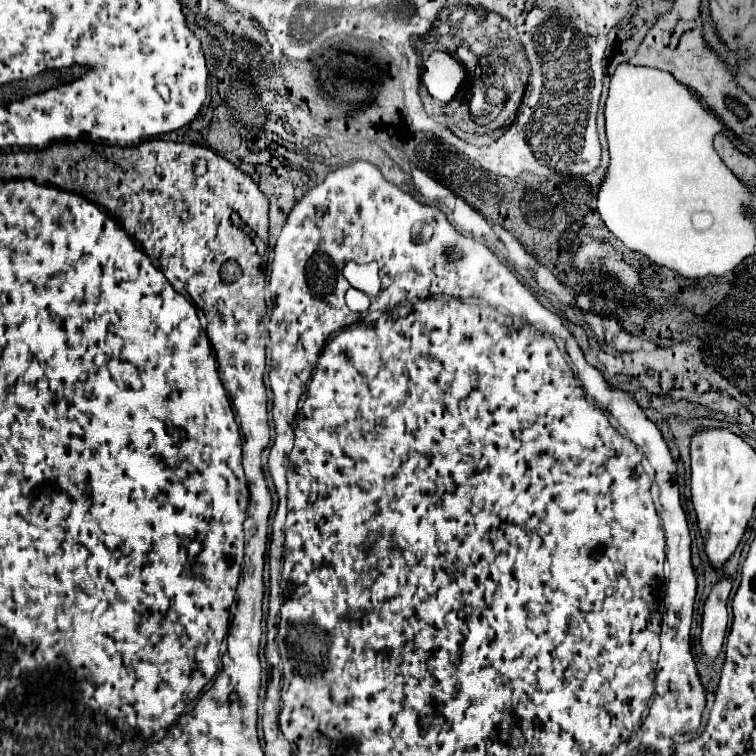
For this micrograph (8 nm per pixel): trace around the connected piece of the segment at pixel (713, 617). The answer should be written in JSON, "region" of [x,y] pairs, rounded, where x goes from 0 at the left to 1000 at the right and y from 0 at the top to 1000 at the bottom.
{"region":[[[956,762],[943,775],[938,791],[933,794],[927,854],[930,854],[930,862],[938,868],[938,873],[943,873],[956,854],[956,844],[959,844],[963,827],[962,796],[967,778],[970,778],[967,765]]]}

